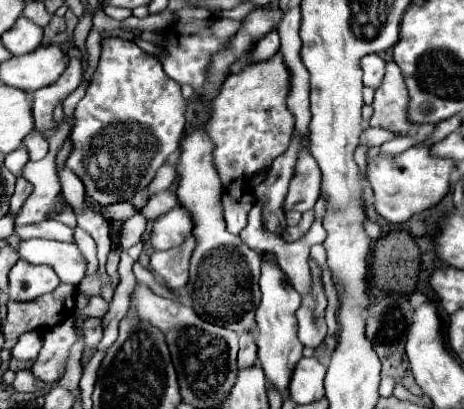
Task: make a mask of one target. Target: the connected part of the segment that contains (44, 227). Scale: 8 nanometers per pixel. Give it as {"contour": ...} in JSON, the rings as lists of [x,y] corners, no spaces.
{"contour":[[[42,220],[38,224],[28,224],[16,228],[20,240],[30,238],[46,238],[46,240],[60,240],[60,242],[74,242],[74,232],[66,224],[58,220]]]}

